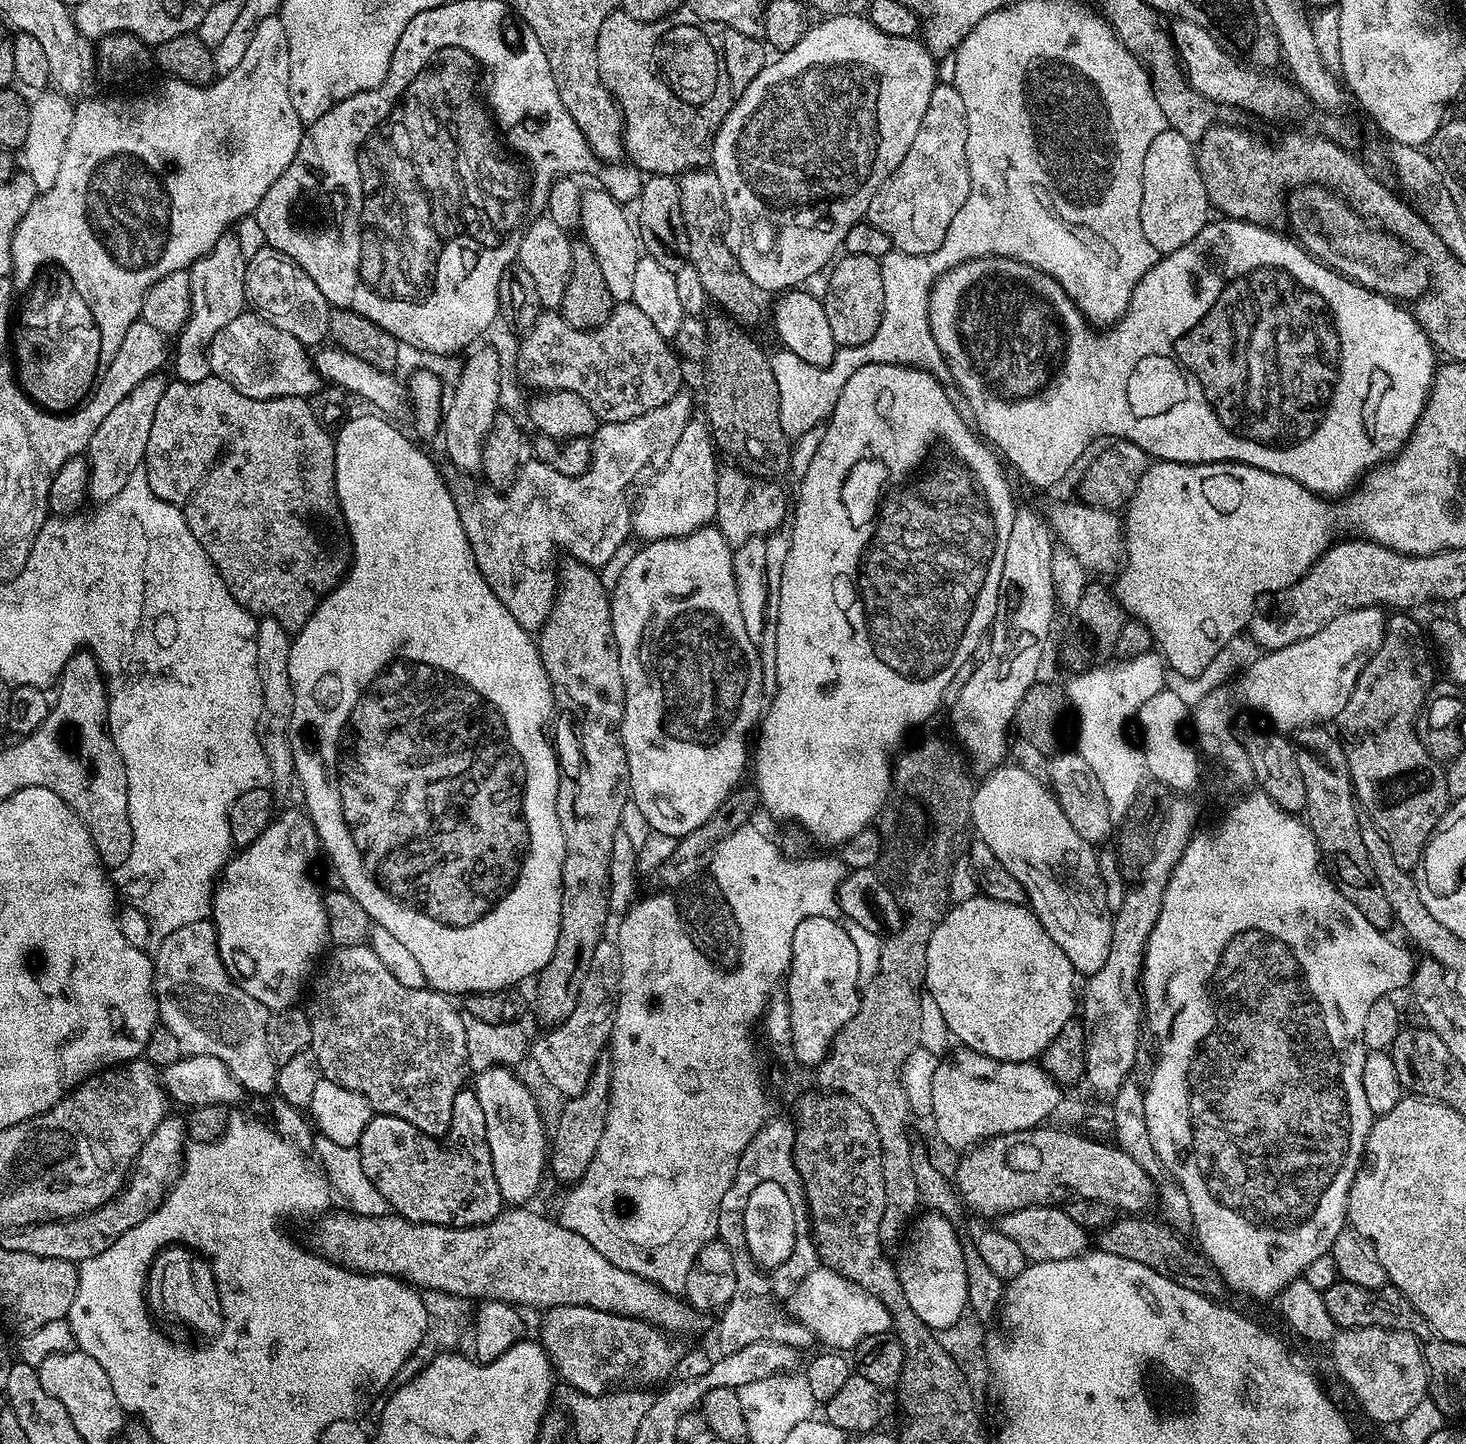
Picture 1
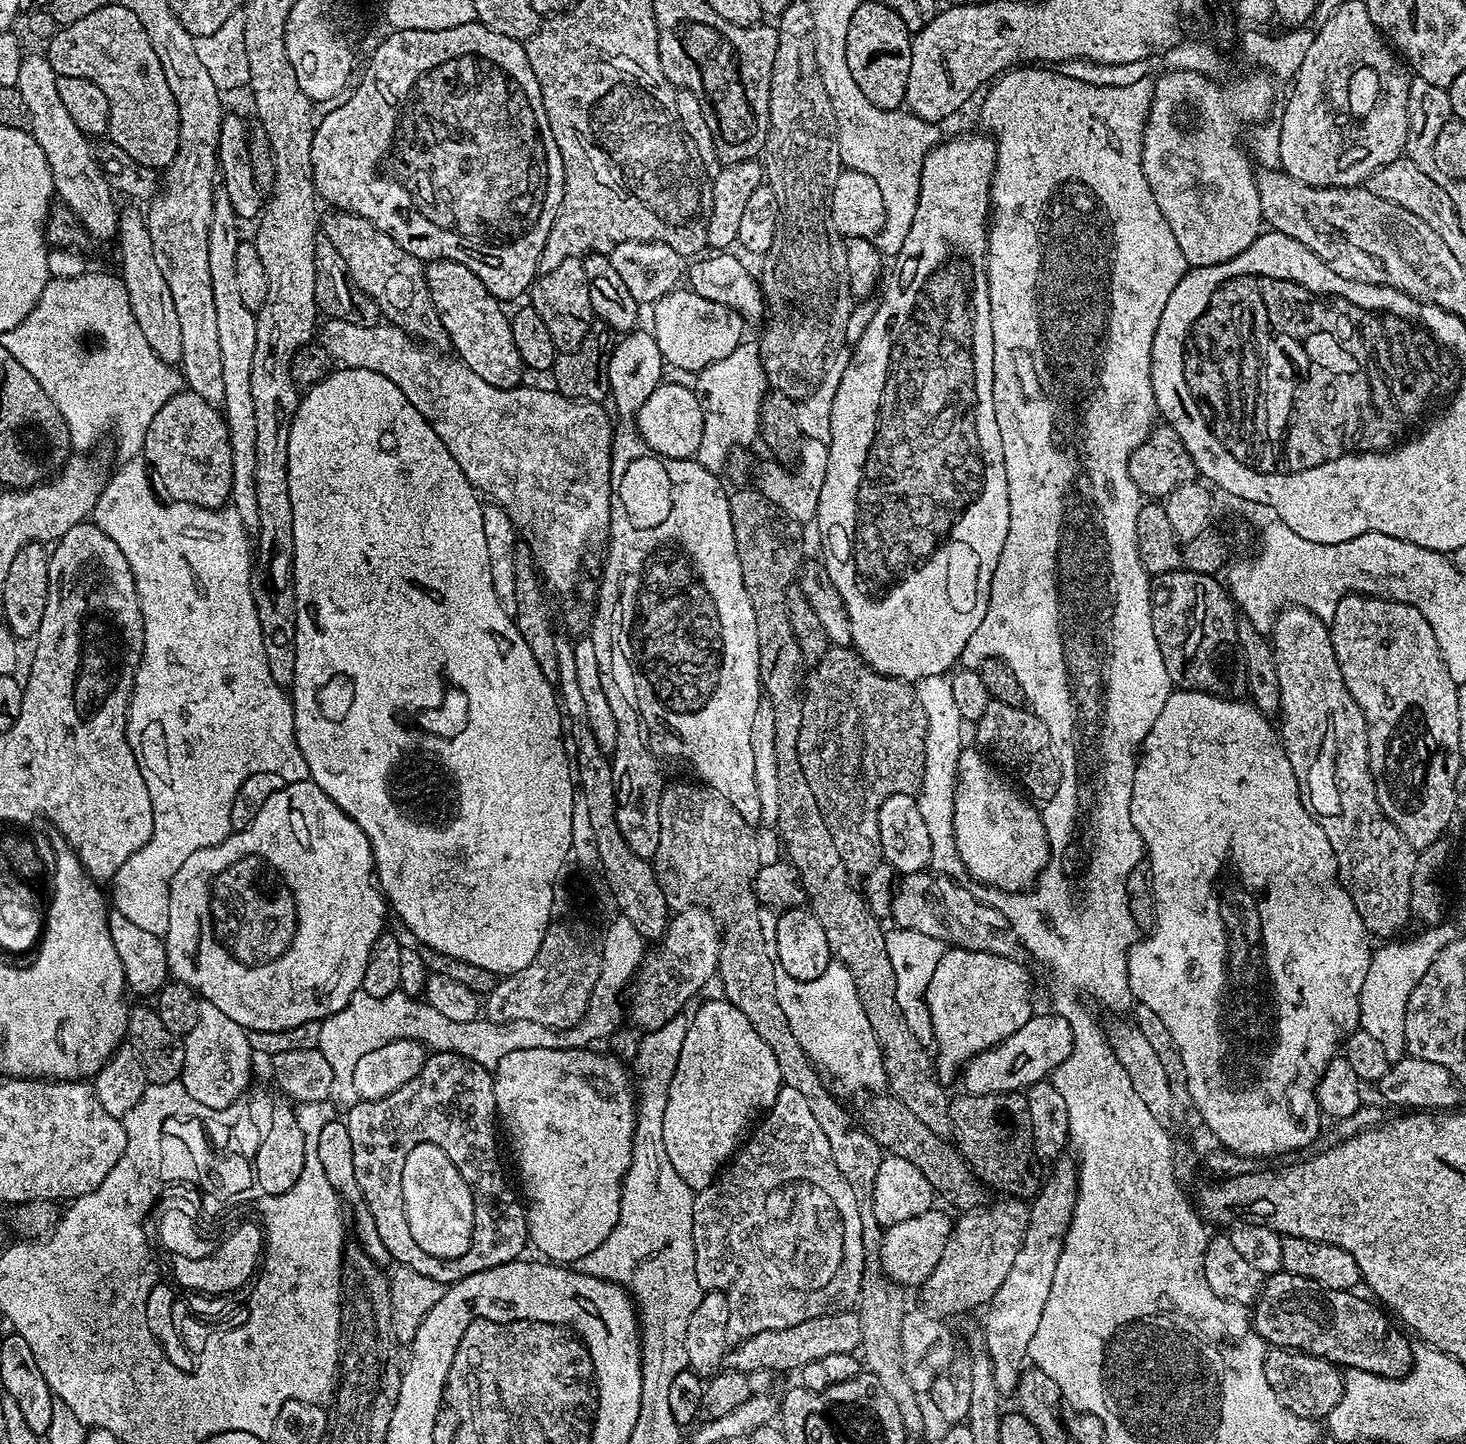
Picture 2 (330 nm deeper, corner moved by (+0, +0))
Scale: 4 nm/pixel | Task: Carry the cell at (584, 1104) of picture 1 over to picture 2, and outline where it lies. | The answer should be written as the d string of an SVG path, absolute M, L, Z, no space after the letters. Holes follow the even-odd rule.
M688 908L677 911L671 917L668 931L655 945L653 950L645 951L644 961L640 969L636 971L636 977L626 992L626 1016L633 1020L638 1027L644 1028L645 1033L650 1033L656 1028L661 1028L666 1022L670 1022L675 1016L681 1015L684 1007L703 990L708 984L708 979L717 975L719 966L719 952L721 943L721 927L719 922L712 917L706 909Z

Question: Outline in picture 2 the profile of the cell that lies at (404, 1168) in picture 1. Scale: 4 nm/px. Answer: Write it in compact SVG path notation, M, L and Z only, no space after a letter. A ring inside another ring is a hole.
M432 1052L425 1059L422 1070L418 1070L418 1074L410 1078L406 1086L394 1090L394 1094L386 1094L386 1098L361 1100L353 1108L347 1109L346 1123L354 1152L354 1171L358 1187L374 1218L379 1237L397 1265L409 1267L418 1274L451 1286L470 1274L509 1264L511 1260L521 1259L525 1255L524 1247L527 1249L530 1244L525 1205L517 1193L516 1197L512 1192L500 1192L504 1188L504 1168L500 1165L500 1152L496 1149L498 1117L494 1102L494 1082L489 1069L453 1052ZM416 1144L433 1144L446 1150L446 1158L450 1158L450 1162L458 1166L458 1174L462 1174L462 1178L466 1178L466 1182L472 1187L472 1197L476 1203L472 1245L466 1254L453 1260L427 1256L422 1246L418 1246L418 1242L414 1242L414 1237L410 1235L410 1222L406 1222L406 1210L402 1202L402 1165L406 1162L406 1154L410 1154Z

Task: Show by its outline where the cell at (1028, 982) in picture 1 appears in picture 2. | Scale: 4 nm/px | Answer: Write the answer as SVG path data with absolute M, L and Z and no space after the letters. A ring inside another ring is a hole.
M949 947L944 957L934 966L934 978L926 990L926 1002L930 1010L930 1022L934 1022L934 1059L936 1073L945 1086L961 1075L969 1060L978 1054L990 1050L995 1044L1001 1044L1014 1030L1022 1030L1026 1022L1034 1015L1032 1009L1032 980L1028 972L1019 964L1019 959L999 956L993 952L972 952L968 948Z

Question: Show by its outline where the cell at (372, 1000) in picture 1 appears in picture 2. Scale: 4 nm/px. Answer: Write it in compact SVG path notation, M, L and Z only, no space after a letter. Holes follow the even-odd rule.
M416 1144L406 1154L406 1162L402 1165L402 1202L406 1210L406 1222L410 1222L410 1235L414 1242L422 1246L427 1256L453 1260L466 1254L472 1245L472 1227L474 1226L474 1198L472 1187L458 1174L458 1166L446 1158L446 1150L433 1144Z

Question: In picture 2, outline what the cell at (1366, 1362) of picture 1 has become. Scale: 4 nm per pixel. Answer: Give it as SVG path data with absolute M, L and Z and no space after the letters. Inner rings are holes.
M1269 1347L1264 1369L1266 1370L1266 1382L1270 1382L1270 1388L1274 1390L1274 1394L1278 1394L1282 1406L1286 1406L1294 1414L1307 1420L1323 1421L1330 1414L1330 1410L1334 1410L1334 1406L1338 1406L1338 1398L1342 1398L1344 1378L1341 1369L1329 1360L1323 1360L1321 1356L1293 1352L1290 1348Z

